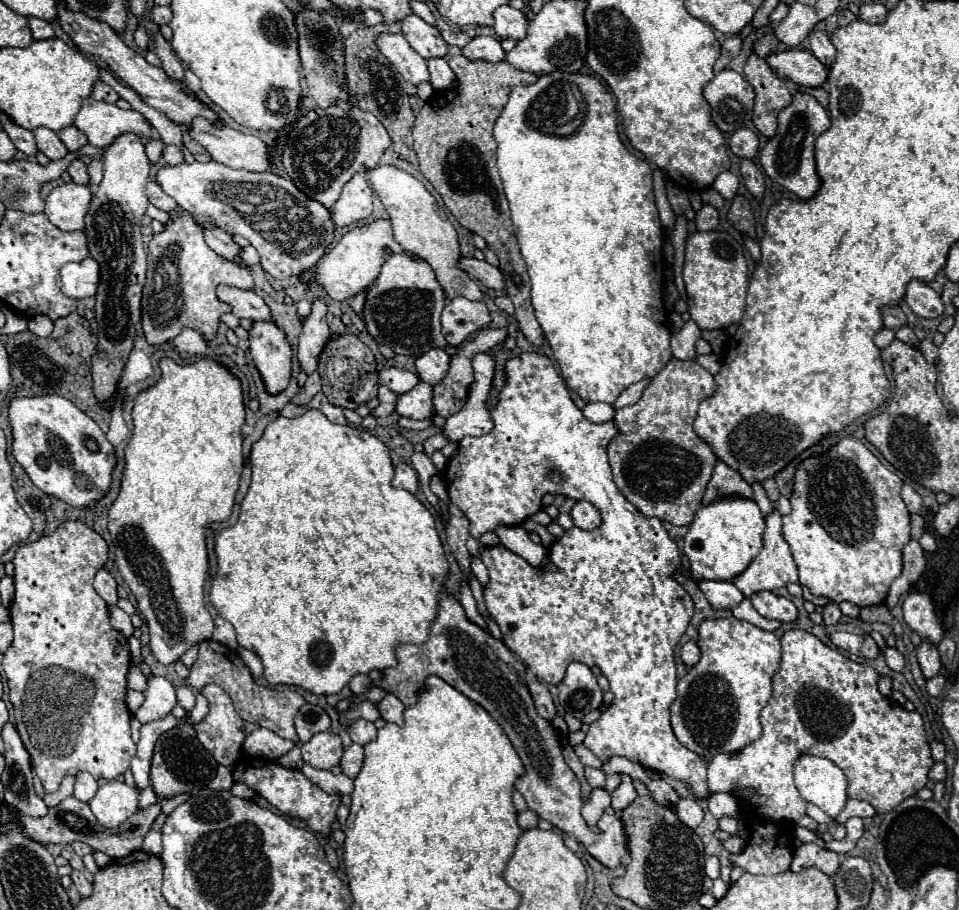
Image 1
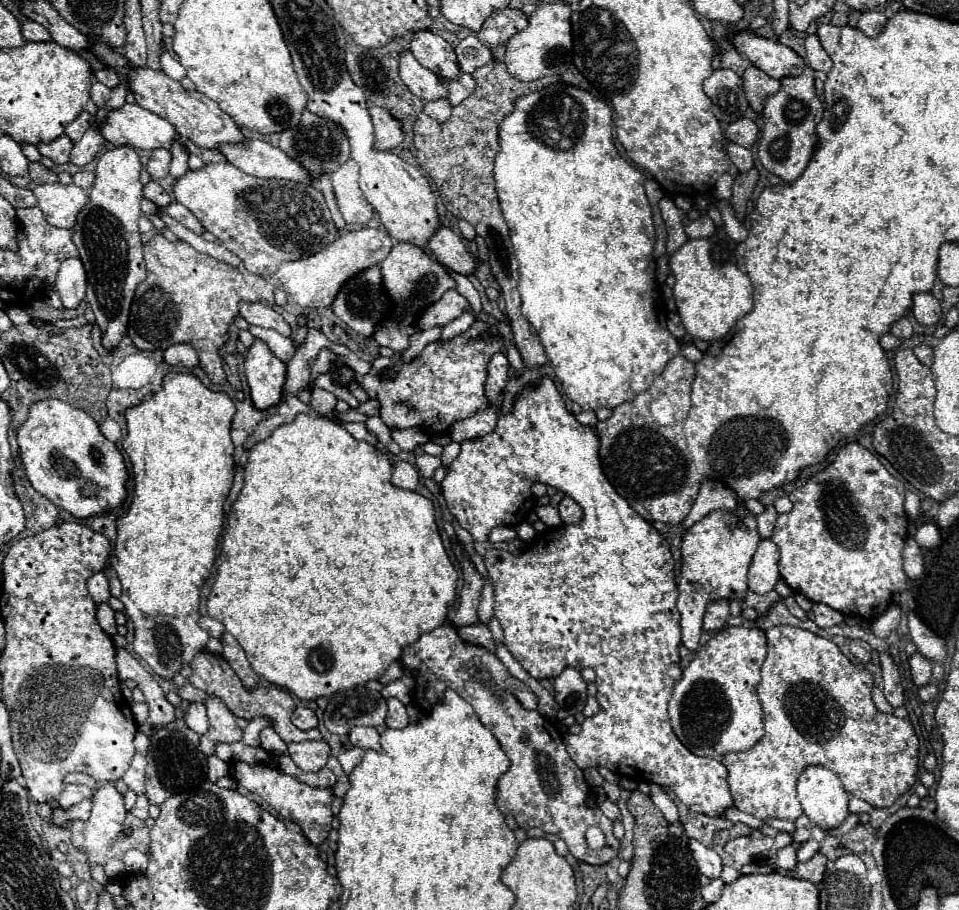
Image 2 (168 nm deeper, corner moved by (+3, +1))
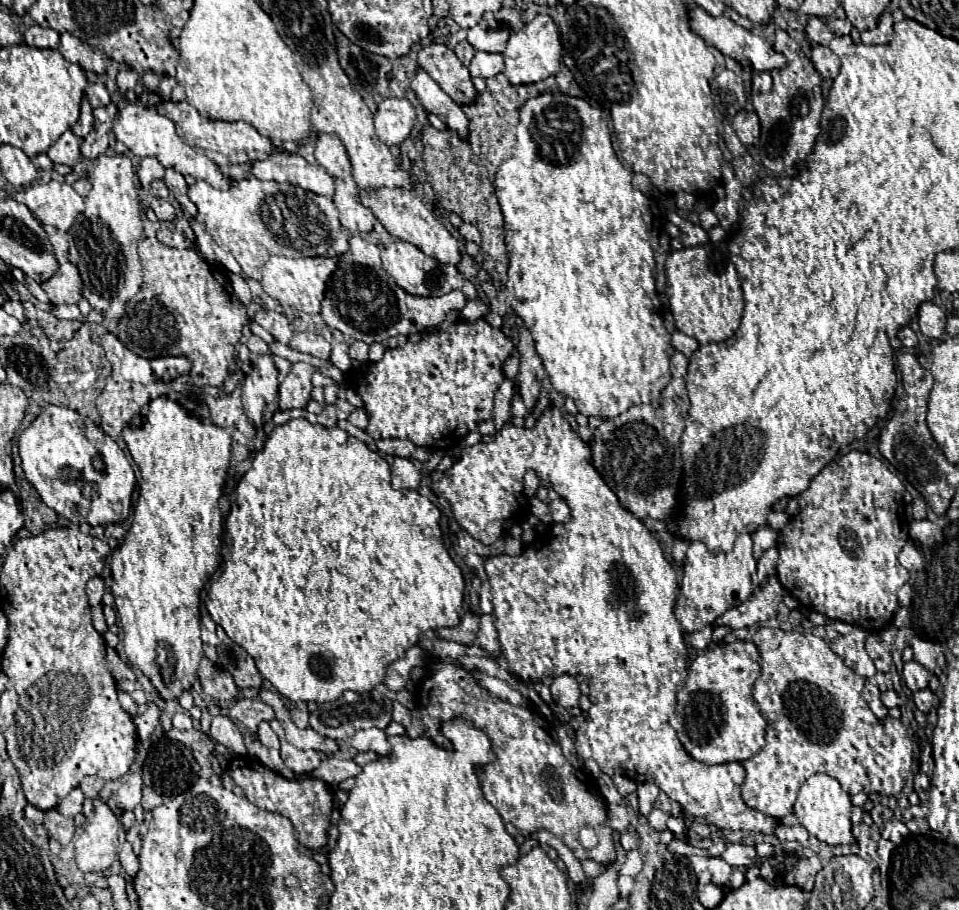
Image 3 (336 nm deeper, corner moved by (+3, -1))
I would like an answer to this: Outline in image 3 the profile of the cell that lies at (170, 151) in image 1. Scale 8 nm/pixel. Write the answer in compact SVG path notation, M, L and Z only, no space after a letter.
M142 157L136 175L140 179L140 185L148 187L154 179L162 179L164 177L164 167L154 157Z

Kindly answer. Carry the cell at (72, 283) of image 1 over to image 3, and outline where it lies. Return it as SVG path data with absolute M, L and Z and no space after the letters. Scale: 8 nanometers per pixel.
M62 263L58 271L42 283L42 289L46 291L48 299L56 305L78 303L82 299L82 281L76 265Z

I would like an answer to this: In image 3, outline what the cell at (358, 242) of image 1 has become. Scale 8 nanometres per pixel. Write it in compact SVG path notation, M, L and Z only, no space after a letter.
M270 257L262 269L262 289L266 295L276 299L280 305L294 307L308 315L320 313L320 301L328 287L330 275L336 269L336 259L324 257L302 257L302 259L288 259L288 257Z

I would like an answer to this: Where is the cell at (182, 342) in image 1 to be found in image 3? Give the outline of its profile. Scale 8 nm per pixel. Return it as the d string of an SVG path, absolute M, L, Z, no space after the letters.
M158 357L158 359L152 359L150 365L152 365L154 377L162 383L168 383L178 375L190 373L190 367L192 367L190 361L184 357Z

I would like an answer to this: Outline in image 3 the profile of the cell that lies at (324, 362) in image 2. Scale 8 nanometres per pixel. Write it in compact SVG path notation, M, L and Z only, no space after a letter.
M334 343L332 345L332 355L330 361L334 367L340 371L348 371L352 367L352 361L348 361L348 345L346 343Z

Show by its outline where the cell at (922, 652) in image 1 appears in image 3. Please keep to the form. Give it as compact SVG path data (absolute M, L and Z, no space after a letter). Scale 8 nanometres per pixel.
M916 661L904 663L901 676L904 683L906 683L906 687L908 687L912 693L928 687L930 673L928 673L928 671L926 671L922 665L918 665Z

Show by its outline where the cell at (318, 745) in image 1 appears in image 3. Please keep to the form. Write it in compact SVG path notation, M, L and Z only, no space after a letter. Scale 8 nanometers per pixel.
M282 741L282 747L280 747L280 757L284 761L284 765L288 769L292 769L294 775L302 775L302 773L308 773L312 769L316 769L320 765L320 755L316 751L302 751L302 749L296 749L292 747L290 743Z

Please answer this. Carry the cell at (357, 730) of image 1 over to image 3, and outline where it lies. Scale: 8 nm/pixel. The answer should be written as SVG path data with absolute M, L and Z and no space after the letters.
M364 729L364 731L356 731L356 735L350 739L352 747L358 751L374 751L382 757L386 757L390 753L390 745L386 741L386 733L382 729Z

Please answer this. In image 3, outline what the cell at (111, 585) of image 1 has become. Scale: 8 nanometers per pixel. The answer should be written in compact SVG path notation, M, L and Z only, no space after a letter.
M94 577L88 581L86 585L86 595L88 595L88 601L90 605L100 605L102 603L102 595L104 595L104 583L100 577Z

